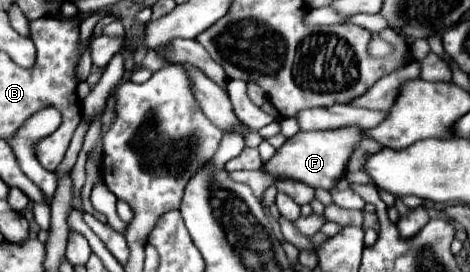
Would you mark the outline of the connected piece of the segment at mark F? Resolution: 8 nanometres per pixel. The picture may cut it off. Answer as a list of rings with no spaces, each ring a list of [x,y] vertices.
[[[343,128],[343,130],[319,130],[319,132],[299,132],[297,136],[289,138],[275,156],[263,164],[263,172],[267,172],[273,182],[277,180],[297,180],[311,188],[331,190],[339,178],[343,178],[349,154],[353,152],[355,144],[361,140],[363,130],[359,128]]]

